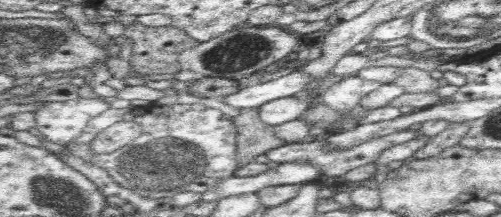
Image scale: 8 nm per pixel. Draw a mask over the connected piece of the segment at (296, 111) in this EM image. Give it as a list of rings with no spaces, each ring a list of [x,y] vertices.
[[[296,96],[281,97],[258,107],[260,120],[269,126],[279,126],[298,119],[308,109],[310,103],[304,102]]]

